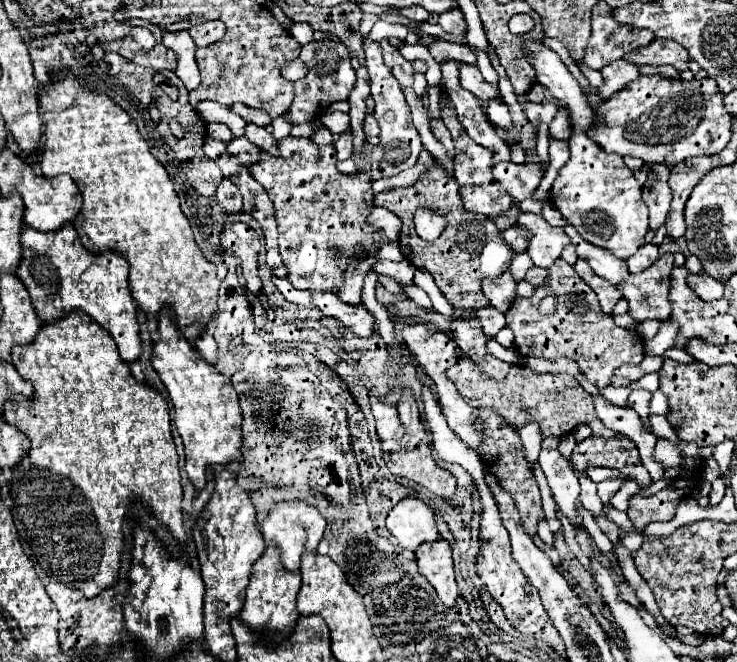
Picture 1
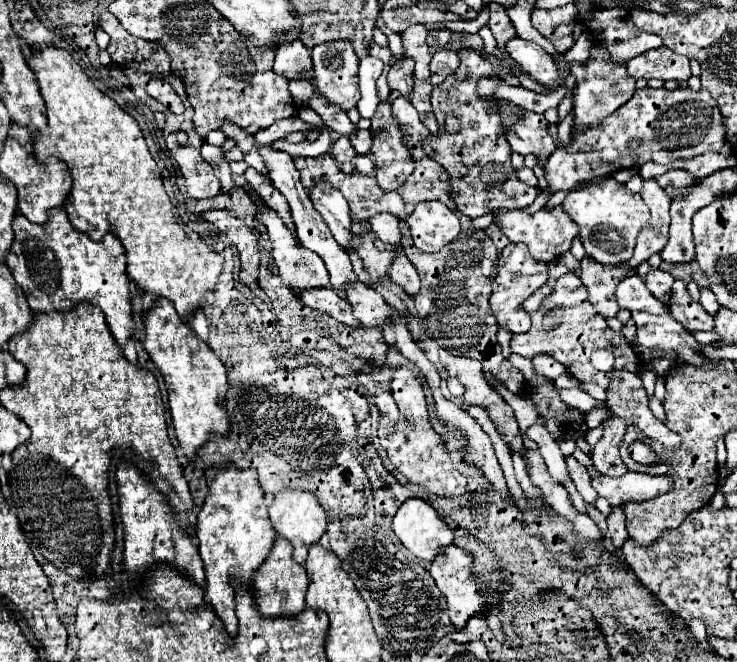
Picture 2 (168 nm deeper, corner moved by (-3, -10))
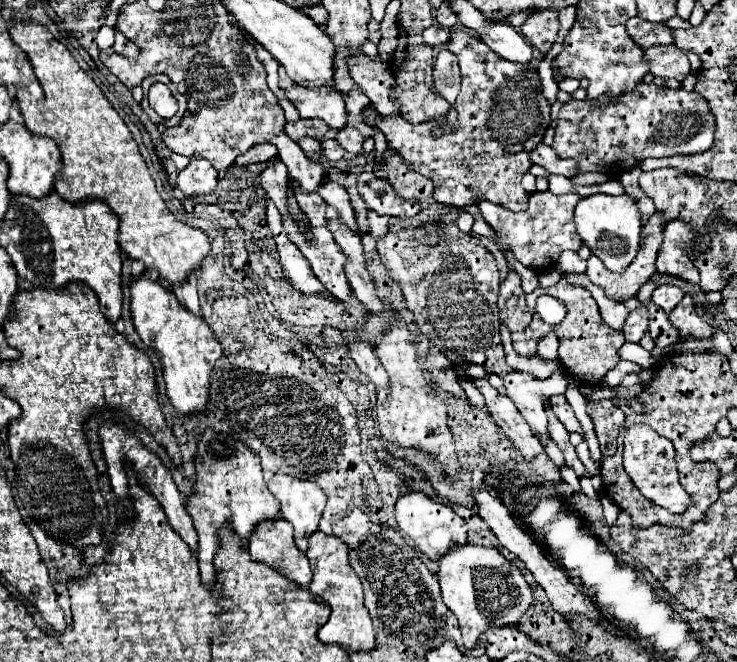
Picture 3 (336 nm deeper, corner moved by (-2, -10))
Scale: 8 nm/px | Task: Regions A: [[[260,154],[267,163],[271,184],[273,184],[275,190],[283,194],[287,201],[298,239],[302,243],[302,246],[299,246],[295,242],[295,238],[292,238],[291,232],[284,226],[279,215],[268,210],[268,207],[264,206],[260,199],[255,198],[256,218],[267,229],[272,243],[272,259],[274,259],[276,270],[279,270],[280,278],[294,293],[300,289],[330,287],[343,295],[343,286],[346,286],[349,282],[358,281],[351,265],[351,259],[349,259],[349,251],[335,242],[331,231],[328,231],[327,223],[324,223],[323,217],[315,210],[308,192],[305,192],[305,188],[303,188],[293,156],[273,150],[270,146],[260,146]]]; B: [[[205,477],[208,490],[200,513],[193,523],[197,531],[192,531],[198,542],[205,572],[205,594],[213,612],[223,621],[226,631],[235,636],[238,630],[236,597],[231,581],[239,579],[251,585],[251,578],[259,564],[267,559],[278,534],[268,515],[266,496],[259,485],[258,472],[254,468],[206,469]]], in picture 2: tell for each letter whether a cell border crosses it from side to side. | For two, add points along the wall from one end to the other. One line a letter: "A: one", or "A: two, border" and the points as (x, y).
A: two, border (302, 246), (312, 250), (321, 259), (327, 269), (330, 286)
B: one

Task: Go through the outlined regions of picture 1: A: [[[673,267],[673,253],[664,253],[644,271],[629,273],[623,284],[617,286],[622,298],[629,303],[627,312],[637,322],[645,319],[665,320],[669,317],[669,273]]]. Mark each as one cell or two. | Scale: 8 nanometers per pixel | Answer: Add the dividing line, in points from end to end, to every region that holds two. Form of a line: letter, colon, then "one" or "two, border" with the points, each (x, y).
A: one

